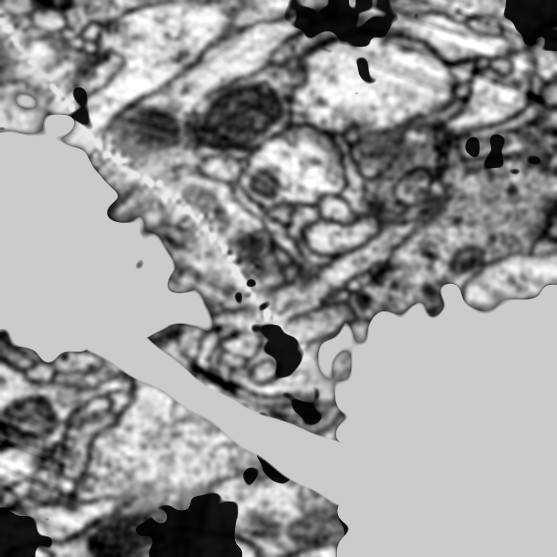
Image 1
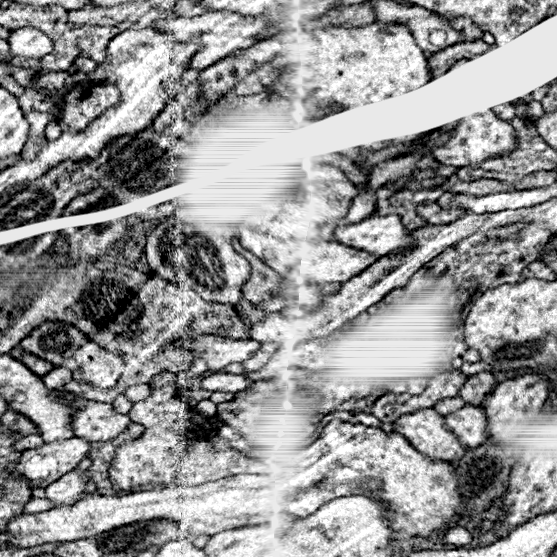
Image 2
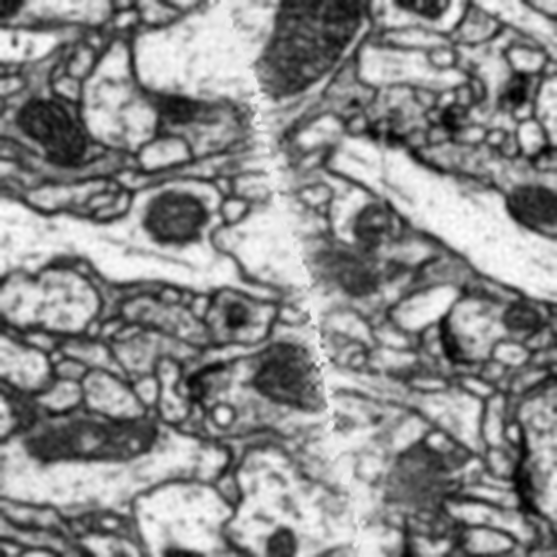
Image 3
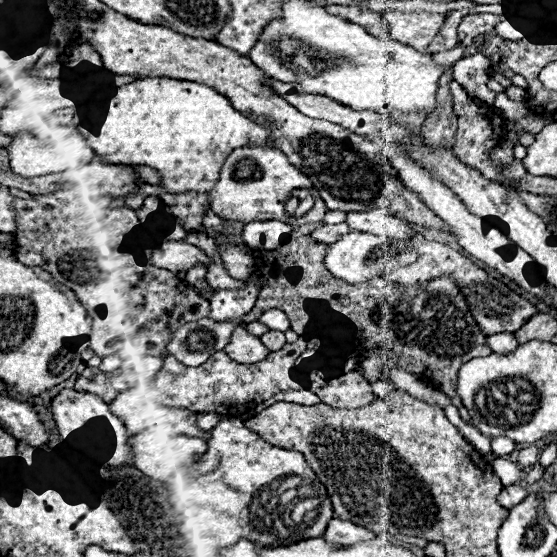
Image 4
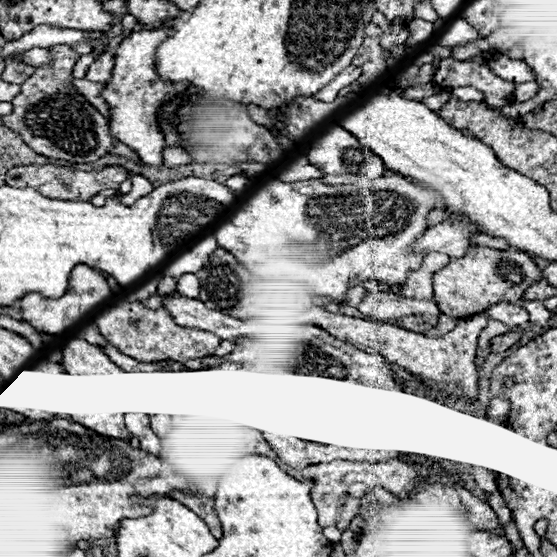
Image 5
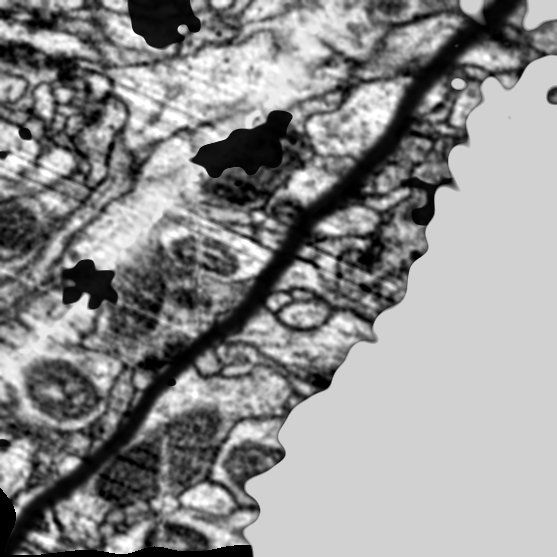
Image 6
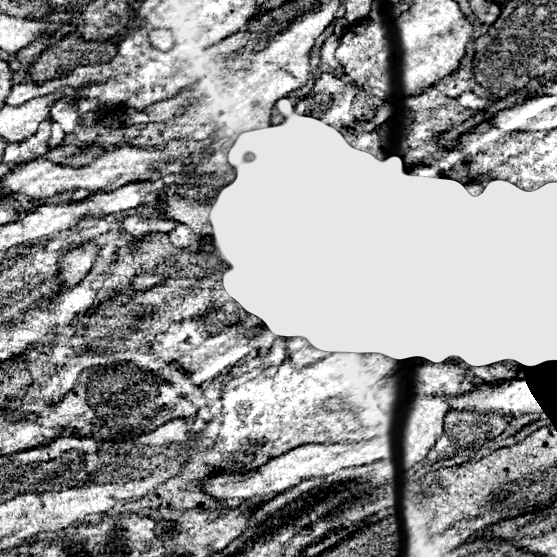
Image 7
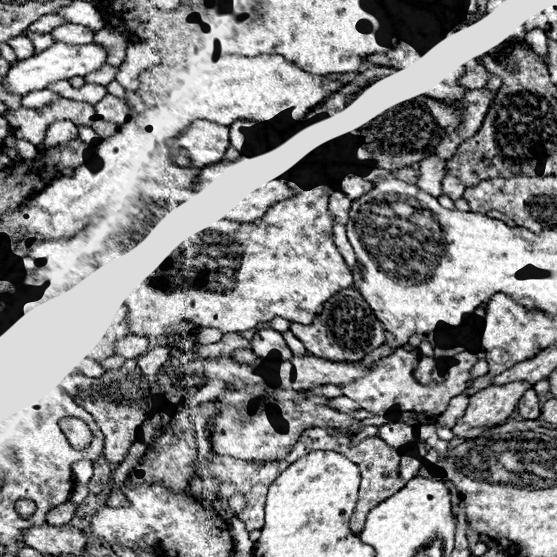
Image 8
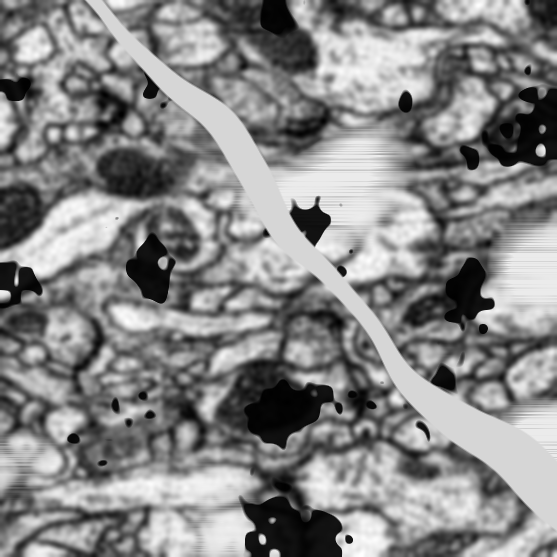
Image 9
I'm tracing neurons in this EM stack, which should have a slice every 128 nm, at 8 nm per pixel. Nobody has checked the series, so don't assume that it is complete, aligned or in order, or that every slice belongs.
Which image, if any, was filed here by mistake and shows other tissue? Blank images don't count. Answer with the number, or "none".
7

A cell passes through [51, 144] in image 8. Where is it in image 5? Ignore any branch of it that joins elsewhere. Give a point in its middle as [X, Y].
[470, 95]

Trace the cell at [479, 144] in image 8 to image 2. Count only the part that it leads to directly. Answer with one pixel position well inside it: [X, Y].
[532, 155]

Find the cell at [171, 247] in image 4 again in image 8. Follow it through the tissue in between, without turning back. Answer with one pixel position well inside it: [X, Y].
[184, 270]

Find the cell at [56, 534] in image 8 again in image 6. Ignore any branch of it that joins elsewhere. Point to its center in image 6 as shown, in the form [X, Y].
[150, 429]

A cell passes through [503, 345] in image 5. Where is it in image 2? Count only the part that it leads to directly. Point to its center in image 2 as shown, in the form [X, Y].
[13, 420]

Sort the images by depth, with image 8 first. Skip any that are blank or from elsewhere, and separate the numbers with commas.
8, 5, 3, 9, 2, 1, 6, 4

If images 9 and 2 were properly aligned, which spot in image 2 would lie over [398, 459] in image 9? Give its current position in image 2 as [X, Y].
[416, 451]

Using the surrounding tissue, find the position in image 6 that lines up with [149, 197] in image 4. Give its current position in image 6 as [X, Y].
[397, 162]

